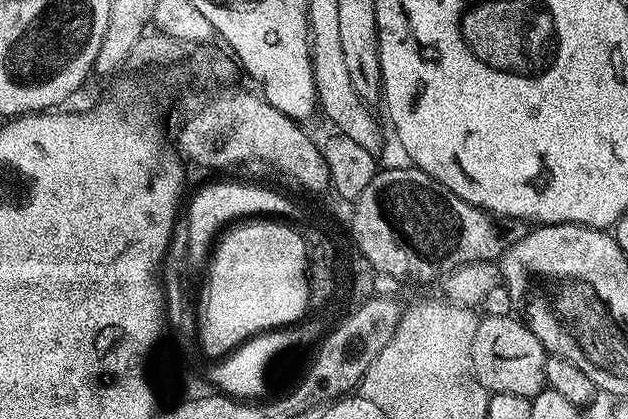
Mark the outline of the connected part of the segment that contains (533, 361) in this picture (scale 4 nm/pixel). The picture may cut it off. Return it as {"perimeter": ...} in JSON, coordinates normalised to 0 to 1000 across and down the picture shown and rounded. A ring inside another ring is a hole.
{"perimeter":[[[817,749],[774,752],[763,759],[758,804],[752,804],[752,871],[764,919],[771,919],[782,938],[822,938],[849,947],[869,924],[869,850],[873,840],[854,802],[839,783],[830,759]]]}

